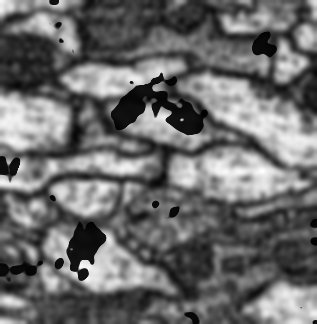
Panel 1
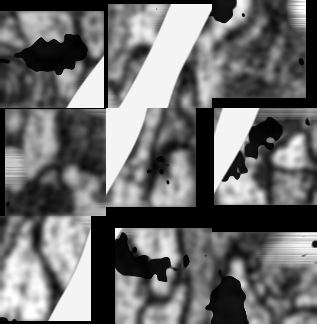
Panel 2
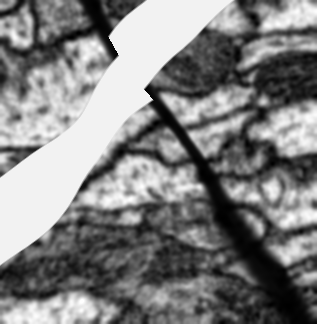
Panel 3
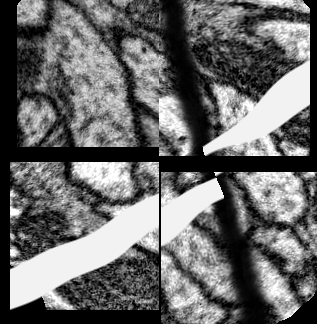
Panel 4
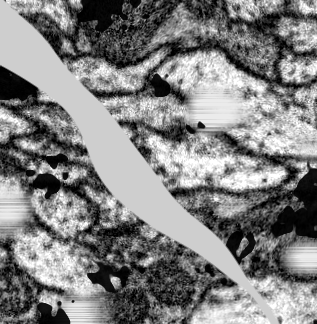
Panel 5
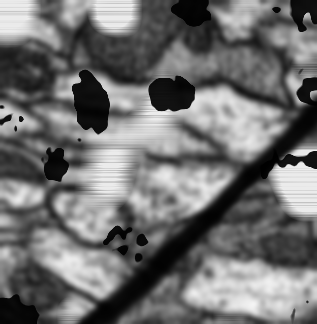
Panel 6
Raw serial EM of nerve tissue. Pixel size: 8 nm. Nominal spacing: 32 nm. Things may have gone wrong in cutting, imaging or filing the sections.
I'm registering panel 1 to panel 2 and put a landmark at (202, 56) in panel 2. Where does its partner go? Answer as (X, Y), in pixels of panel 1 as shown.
(171, 139)

